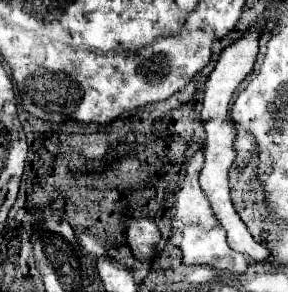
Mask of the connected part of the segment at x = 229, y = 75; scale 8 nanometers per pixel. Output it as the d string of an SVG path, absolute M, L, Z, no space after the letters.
M260 20L258 24L250 26L236 42L228 44L214 70L210 72L208 80L206 80L206 88L204 88L204 108L202 108L202 124L204 124L204 130L206 130L206 146L204 146L204 168L200 172L200 188L204 190L218 222L224 226L226 234L228 234L228 244L232 250L252 258L254 262L262 262L270 256L270 250L264 248L262 244L258 244L252 234L248 232L246 224L242 222L242 218L238 216L238 212L234 210L232 206L232 200L230 200L230 186L228 186L228 168L232 166L234 158L236 158L236 152L234 152L234 138L236 138L236 126L234 122L230 120L228 112L230 112L230 104L232 104L232 96L236 92L236 88L240 86L240 82L252 72L254 68L254 62L256 62L256 56L258 56L258 38L260 34L264 32L264 20Z

